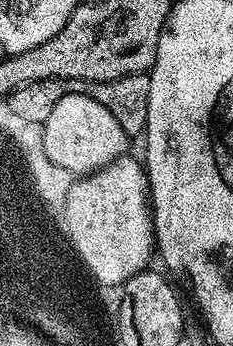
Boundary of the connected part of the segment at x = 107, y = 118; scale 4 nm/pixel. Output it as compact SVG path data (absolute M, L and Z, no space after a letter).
M66 94L53 104L53 112L42 122L44 128L44 148L49 160L60 165L73 176L86 176L116 162L128 153L129 139L125 128L117 124L117 116L105 108L105 104L97 104L84 94Z

